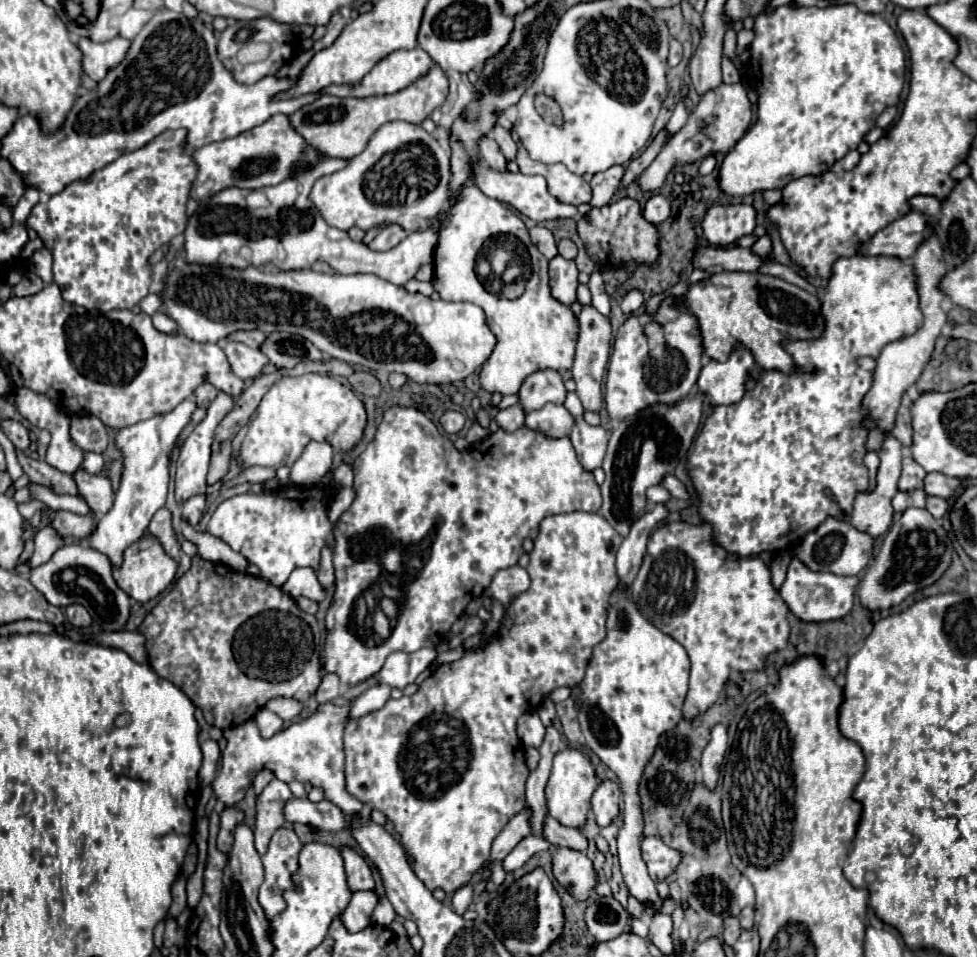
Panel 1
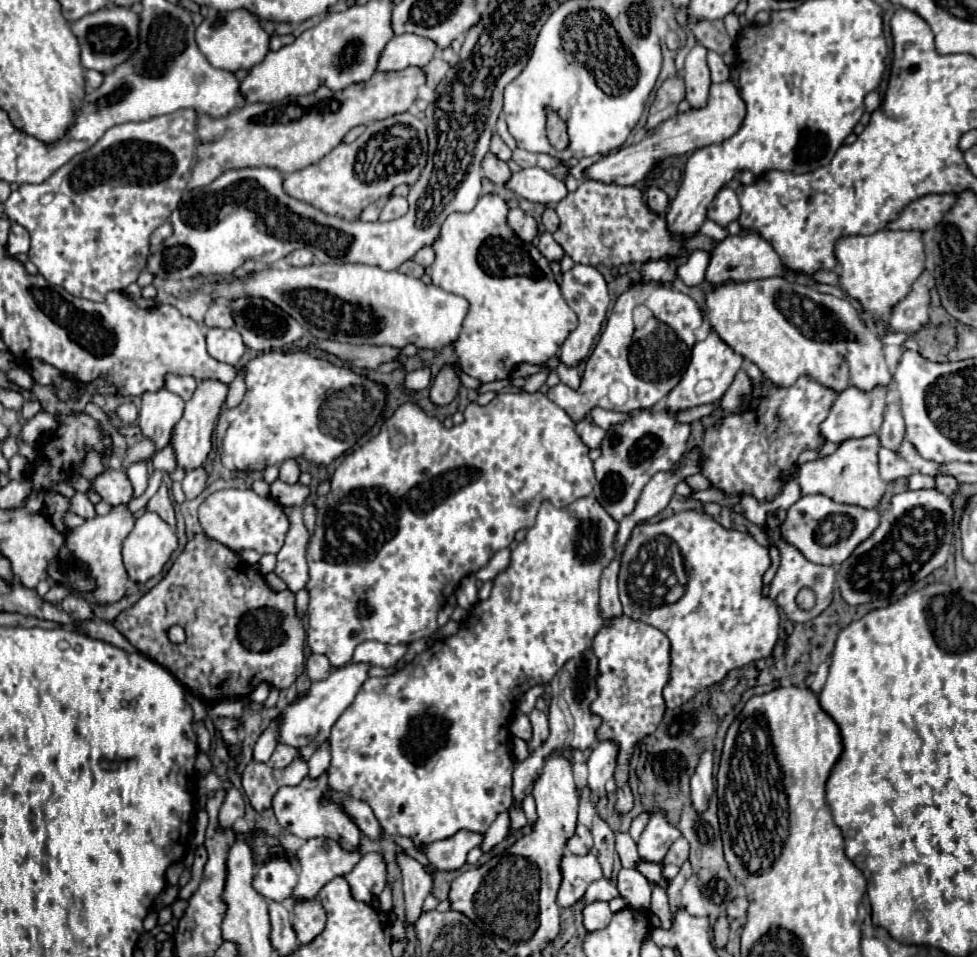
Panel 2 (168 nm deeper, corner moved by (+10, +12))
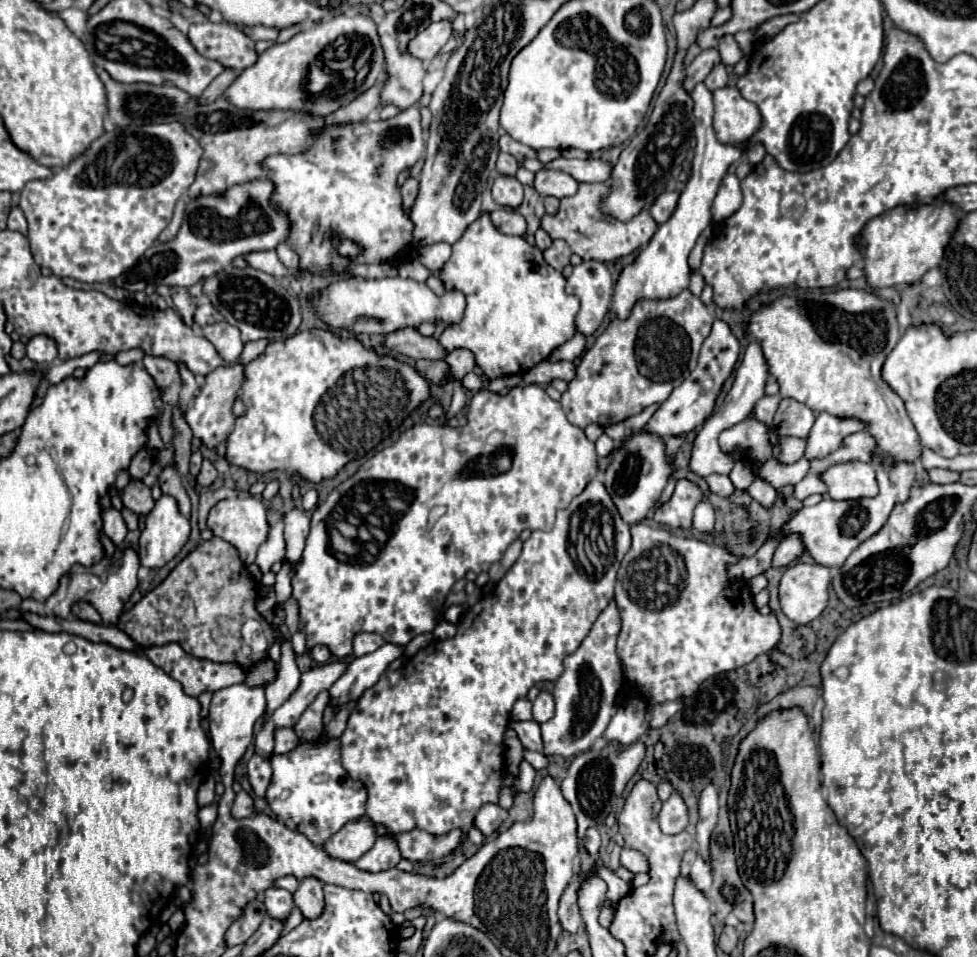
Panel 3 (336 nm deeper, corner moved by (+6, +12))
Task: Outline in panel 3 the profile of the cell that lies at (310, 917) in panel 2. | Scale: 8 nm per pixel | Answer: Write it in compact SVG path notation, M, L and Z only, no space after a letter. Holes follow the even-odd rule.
M305 877L293 893L293 901L307 919L319 917L323 911L323 883L317 877Z

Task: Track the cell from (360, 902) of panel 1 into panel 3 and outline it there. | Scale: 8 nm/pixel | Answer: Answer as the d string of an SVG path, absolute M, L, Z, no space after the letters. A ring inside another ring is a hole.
M379 835L373 847L361 859L357 859L355 865L359 869L377 873L383 869L393 869L399 861L401 861L401 853L399 853L395 839L391 835Z

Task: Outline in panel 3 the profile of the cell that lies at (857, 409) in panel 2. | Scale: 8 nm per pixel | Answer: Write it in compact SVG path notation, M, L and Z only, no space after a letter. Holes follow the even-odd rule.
M819 413L809 431L809 437L807 437L805 457L809 461L823 459L829 453L833 453L847 435L851 435L855 431L863 431L863 429L865 429L865 425L861 421L839 419L829 413Z

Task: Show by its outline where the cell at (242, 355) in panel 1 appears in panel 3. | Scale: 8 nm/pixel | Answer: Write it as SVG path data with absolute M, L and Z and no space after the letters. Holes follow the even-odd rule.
M227 321L205 325L203 337L213 343L213 347L217 349L217 353L223 357L225 363L235 363L243 351L239 329L235 329L233 325L227 325Z

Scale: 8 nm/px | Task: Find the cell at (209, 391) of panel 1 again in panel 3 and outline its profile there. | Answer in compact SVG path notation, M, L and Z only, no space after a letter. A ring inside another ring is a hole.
M145 355L143 357L143 365L149 371L149 375L155 379L155 383L159 387L167 387L173 381L179 381L179 371L177 365L171 359L165 357L153 357L153 355Z

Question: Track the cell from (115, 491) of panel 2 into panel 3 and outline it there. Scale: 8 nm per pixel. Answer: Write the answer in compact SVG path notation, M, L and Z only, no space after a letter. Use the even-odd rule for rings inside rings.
M131 479L129 485L125 487L121 501L127 509L131 509L137 515L147 517L149 511L155 507L155 499L151 497L151 489L147 485L143 485L143 481L139 479Z

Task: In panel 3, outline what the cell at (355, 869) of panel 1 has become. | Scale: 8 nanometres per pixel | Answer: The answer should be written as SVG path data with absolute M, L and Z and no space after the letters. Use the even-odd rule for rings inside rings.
M339 739L299 743L285 755L273 753L269 761L273 767L273 777L265 799L271 811L291 831L303 833L315 845L323 845L347 821L359 819L365 813L367 789L361 781L351 779L349 773L341 767Z

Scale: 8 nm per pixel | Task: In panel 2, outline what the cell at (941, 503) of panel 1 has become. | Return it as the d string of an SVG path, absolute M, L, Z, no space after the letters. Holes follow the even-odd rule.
M943 475L935 477L935 489L941 491L943 495L953 495L955 489L957 489L957 485L959 485L959 483L957 483L953 477L943 477Z

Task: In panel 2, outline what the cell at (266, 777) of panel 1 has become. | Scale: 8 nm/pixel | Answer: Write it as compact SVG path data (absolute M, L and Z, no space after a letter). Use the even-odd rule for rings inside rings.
M269 725L269 727L263 731L263 735L259 737L259 741L257 741L255 749L253 749L253 759L255 759L257 763L267 763L269 757L273 755L273 751L275 751L275 747L277 747L275 729L271 729L271 725Z

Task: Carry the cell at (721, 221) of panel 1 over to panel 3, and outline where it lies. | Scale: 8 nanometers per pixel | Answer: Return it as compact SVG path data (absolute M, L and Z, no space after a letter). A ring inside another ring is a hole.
M727 173L719 185L717 197L713 201L713 219L715 223L731 217L731 213L735 213L735 209L739 209L743 197L741 197L741 187L739 187L739 179L731 173Z

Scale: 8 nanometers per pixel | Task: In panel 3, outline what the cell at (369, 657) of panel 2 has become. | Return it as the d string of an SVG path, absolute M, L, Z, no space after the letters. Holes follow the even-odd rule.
M357 633L353 637L353 655L361 657L361 655L367 655L367 653L373 653L383 643L385 643L383 637L379 637L377 633Z

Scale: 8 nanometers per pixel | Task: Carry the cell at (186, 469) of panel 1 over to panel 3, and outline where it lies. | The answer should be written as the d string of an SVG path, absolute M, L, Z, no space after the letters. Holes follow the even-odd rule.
M233 363L233 365L223 365L217 367L215 371L211 371L207 375L207 381L201 389L201 393L195 397L193 407L187 411L187 423L193 429L193 435L203 441L207 447L217 447L219 443L223 443L227 439L227 435L233 431L235 425L235 415L233 415L233 403L237 399L237 393L245 381L243 375L245 365L241 363Z

